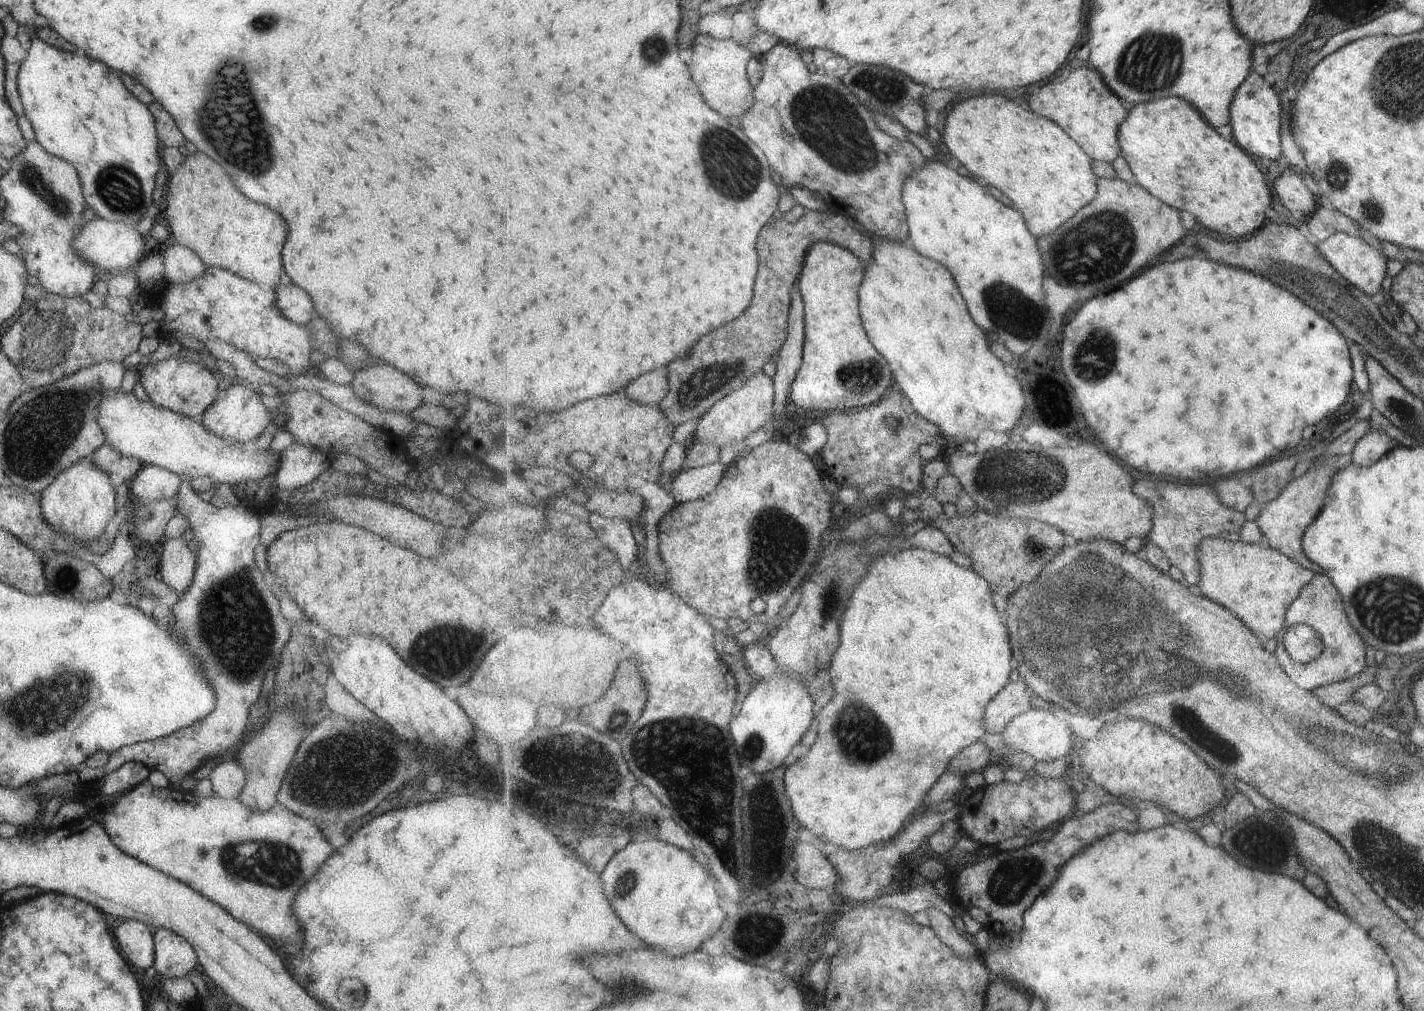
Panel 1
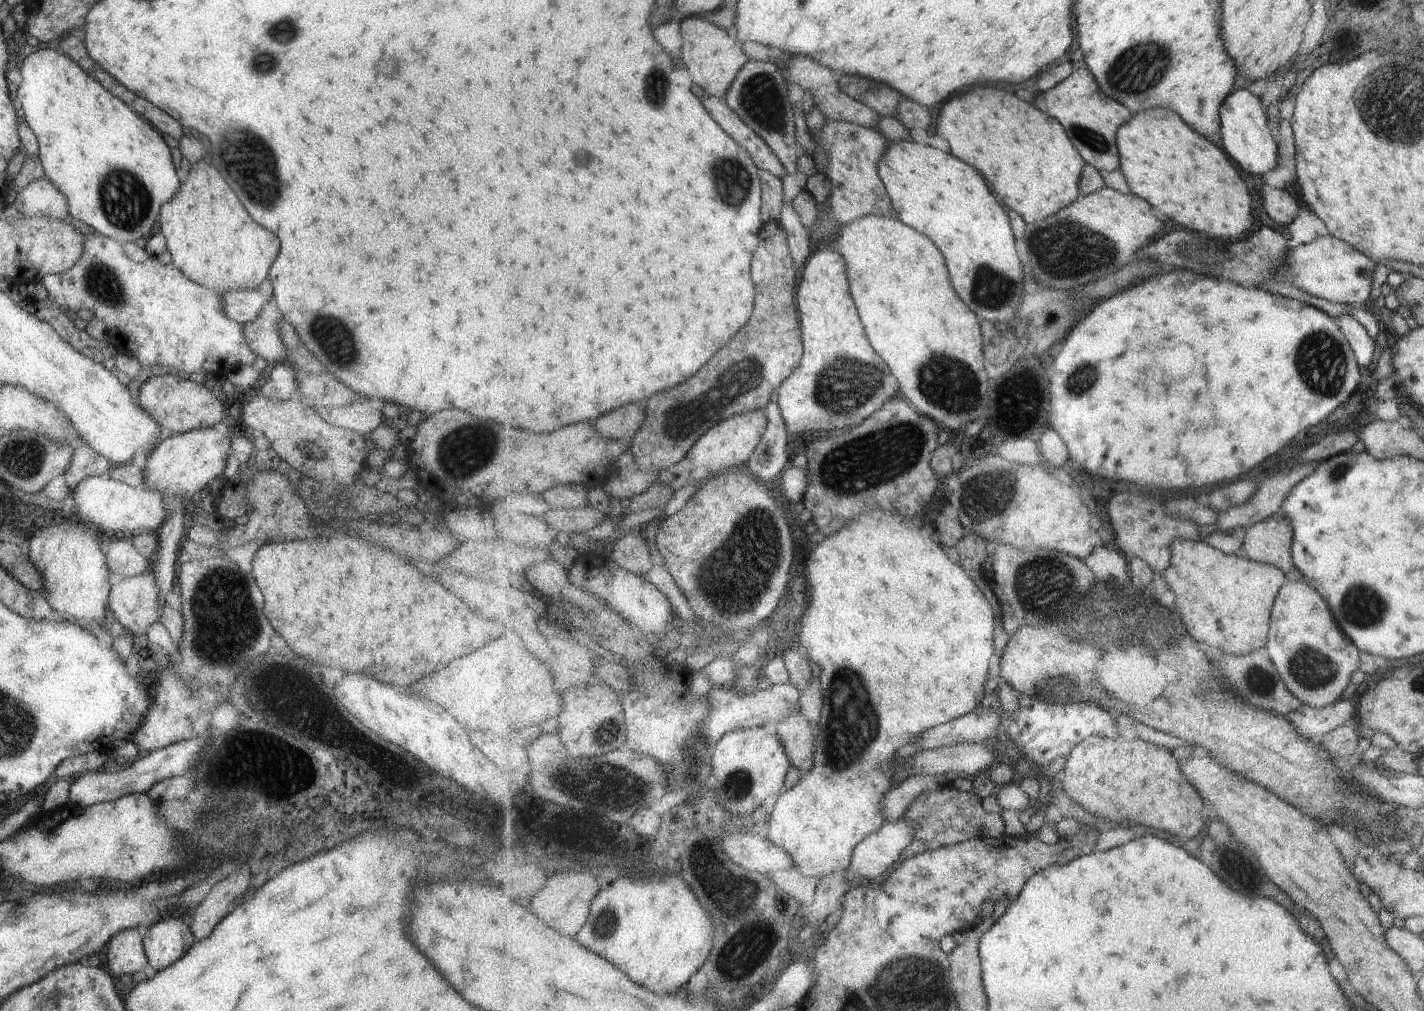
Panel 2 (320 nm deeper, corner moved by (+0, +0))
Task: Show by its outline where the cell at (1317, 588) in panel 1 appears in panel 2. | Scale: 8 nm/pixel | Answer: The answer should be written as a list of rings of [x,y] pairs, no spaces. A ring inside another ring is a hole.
[[[1303,580],[1288,581],[1275,598],[1269,624],[1265,650],[1293,696],[1315,708],[1335,703],[1349,682],[1349,674],[1358,668],[1360,652],[1335,626],[1335,618],[1321,596]]]

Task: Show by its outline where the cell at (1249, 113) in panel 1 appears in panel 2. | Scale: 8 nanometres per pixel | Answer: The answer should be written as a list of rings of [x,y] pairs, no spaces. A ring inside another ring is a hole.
[[[1249,88],[1233,91],[1224,100],[1220,108],[1222,127],[1220,138],[1222,147],[1233,157],[1234,163],[1238,164],[1243,171],[1249,174],[1260,174],[1262,177],[1268,172],[1273,172],[1279,166],[1279,148],[1277,148],[1277,137],[1269,128],[1264,101],[1251,92]]]

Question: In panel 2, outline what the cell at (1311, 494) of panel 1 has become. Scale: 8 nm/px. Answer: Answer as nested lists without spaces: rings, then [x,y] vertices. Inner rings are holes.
[[[1284,514],[1247,528],[1243,541],[1242,555],[1250,561],[1280,568],[1287,582],[1303,580],[1293,564],[1293,527]]]

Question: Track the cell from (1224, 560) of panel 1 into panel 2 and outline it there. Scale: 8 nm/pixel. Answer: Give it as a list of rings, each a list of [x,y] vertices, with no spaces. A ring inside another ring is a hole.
[[[1175,539],[1171,548],[1171,565],[1161,575],[1175,595],[1176,613],[1181,614],[1185,628],[1197,643],[1209,644],[1211,648],[1219,648],[1236,657],[1251,654],[1265,647],[1269,626],[1271,626],[1269,624],[1271,608],[1275,604],[1279,590],[1287,583],[1285,573],[1273,565],[1250,561],[1242,554],[1228,555],[1205,541]]]

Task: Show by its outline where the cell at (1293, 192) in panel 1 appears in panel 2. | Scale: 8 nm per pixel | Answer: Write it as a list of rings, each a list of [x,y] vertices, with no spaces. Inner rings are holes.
[[[1264,184],[1262,187],[1263,206],[1275,224],[1286,228],[1297,214],[1297,203],[1287,190]]]

